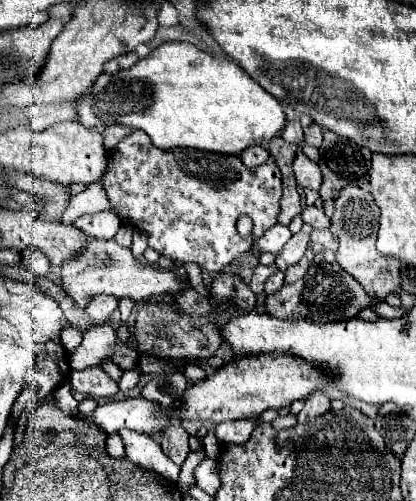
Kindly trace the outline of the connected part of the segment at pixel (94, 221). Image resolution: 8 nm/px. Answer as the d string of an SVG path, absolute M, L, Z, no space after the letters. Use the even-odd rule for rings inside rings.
M96 212L96 214L86 214L86 216L80 216L74 226L82 232L86 232L86 236L92 236L92 238L112 238L118 228L122 226L120 218L114 214L114 212Z

